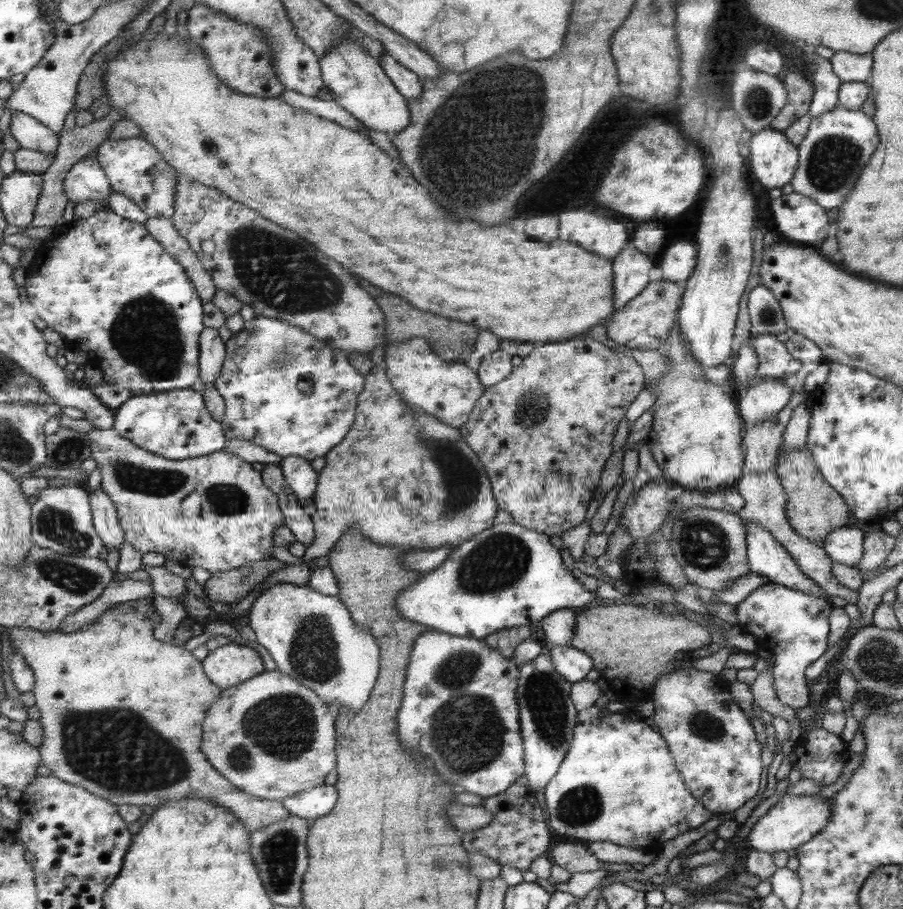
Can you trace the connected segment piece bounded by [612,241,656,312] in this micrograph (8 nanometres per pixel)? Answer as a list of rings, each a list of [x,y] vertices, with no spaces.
[[[630,241],[612,261],[614,272],[614,311],[624,308],[654,277],[656,259],[640,252]]]

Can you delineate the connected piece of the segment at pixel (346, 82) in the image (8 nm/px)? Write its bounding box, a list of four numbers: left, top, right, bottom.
[319,39,409,135]

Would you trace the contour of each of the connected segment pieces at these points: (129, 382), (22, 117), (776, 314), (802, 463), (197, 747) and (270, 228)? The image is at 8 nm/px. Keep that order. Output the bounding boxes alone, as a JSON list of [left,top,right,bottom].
[[27,206,205,395],[11,110,61,158],[747,284,789,336],[775,447,851,547],[9,597,292,833],[171,168,386,354]]

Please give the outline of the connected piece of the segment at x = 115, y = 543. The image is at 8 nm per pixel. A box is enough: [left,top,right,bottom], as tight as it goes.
[91,486,126,550]

